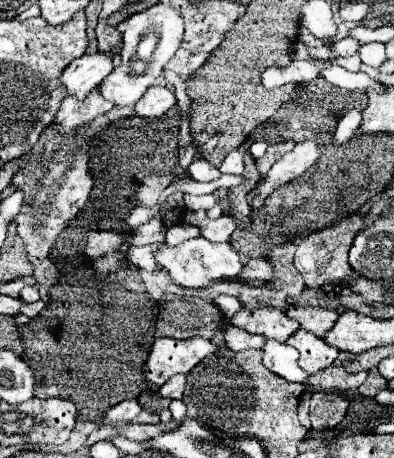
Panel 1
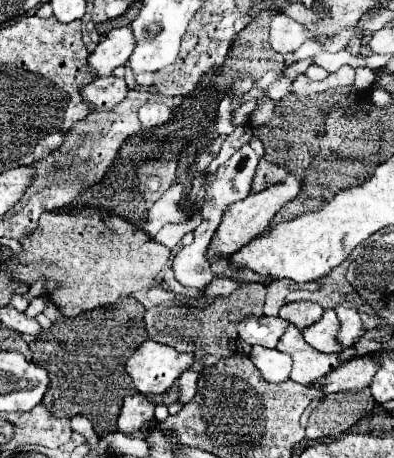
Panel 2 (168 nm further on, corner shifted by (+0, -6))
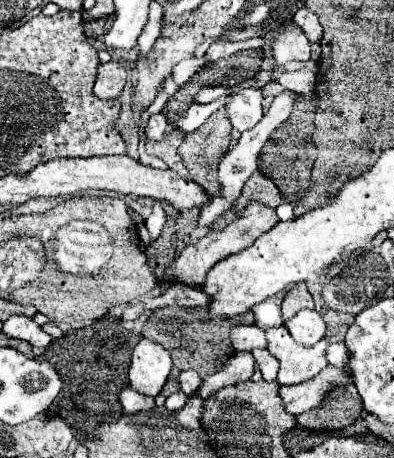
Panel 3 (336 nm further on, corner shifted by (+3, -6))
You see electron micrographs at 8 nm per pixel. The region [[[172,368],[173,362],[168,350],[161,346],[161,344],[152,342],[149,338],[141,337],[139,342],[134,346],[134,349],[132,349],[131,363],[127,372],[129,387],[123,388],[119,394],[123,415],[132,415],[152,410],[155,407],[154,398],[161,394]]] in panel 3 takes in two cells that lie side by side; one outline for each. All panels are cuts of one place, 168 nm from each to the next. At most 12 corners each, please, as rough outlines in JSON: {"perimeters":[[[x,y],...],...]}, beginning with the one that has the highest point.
{"perimeters":[[[141,337],[132,349],[129,387],[156,398],[173,362],[168,350]],[[132,387],[123,388],[119,401],[123,415],[152,410],[155,400]]]}

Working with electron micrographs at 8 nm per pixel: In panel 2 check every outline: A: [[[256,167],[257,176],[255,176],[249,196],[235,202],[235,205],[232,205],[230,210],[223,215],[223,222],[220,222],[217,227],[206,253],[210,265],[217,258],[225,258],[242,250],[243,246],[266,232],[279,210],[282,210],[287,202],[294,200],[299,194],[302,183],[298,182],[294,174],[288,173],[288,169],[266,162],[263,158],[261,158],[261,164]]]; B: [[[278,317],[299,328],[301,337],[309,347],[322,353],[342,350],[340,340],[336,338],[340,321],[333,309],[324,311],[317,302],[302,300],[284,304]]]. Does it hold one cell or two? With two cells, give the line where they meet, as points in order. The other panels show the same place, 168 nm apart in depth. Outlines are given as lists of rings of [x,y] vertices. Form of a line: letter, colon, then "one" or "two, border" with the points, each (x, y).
A: two, border (288, 173), (280, 183), (273, 184), (261, 191), (250, 193)
B: two, border (324, 311), (317, 320), (300, 331)

